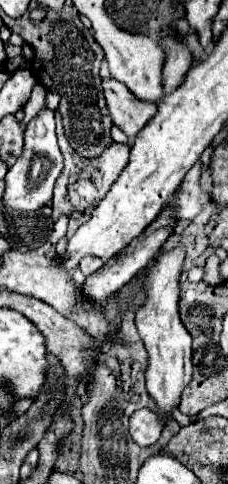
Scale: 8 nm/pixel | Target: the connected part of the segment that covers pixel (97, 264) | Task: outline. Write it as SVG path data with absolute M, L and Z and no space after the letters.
M87 256L87 258L83 258L83 260L79 262L79 268L81 268L81 272L83 272L85 276L91 276L93 272L101 270L103 264L105 264L105 262L103 262L101 258L91 258L91 256Z

